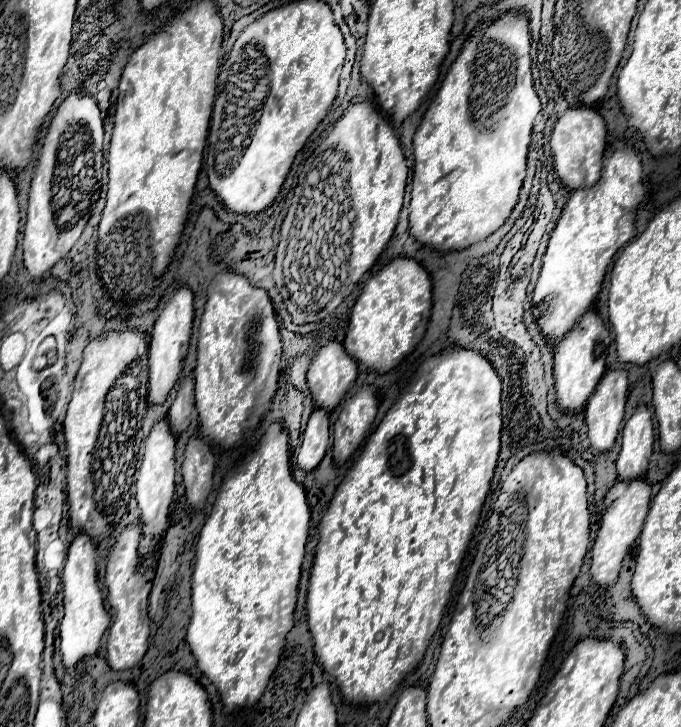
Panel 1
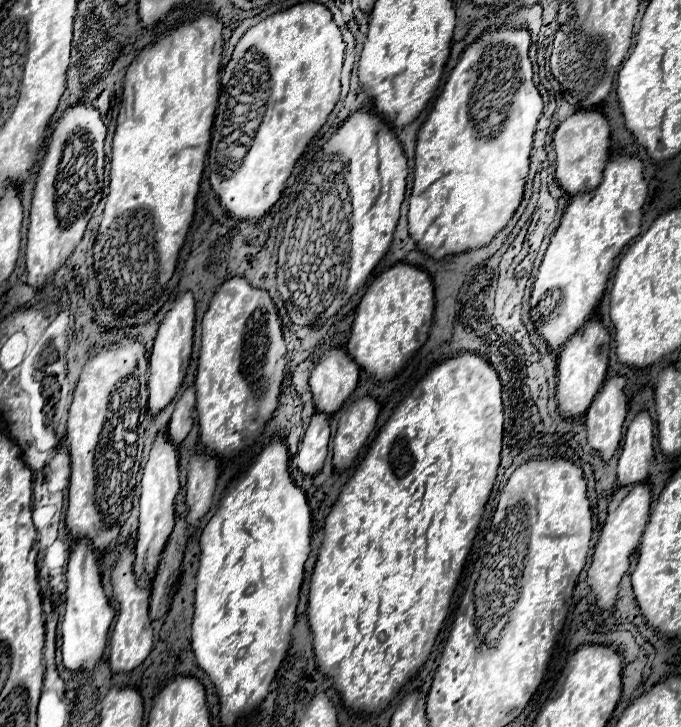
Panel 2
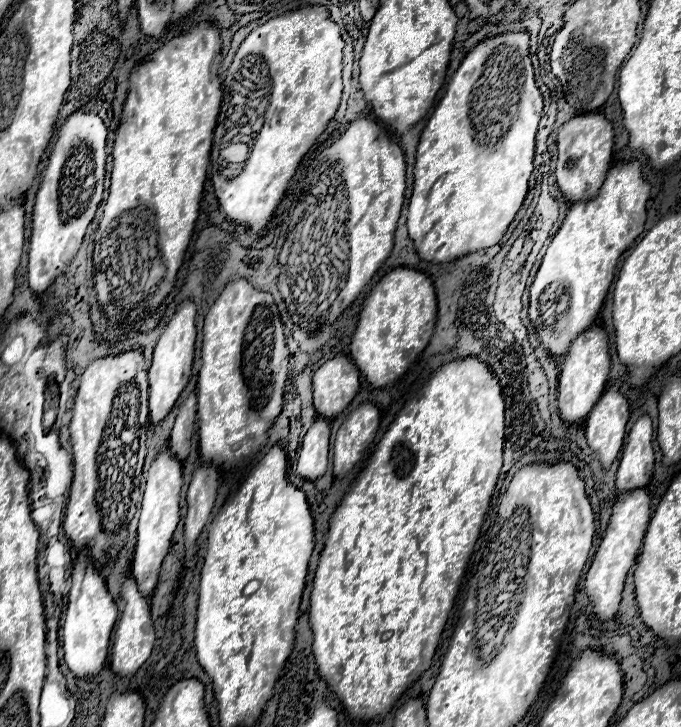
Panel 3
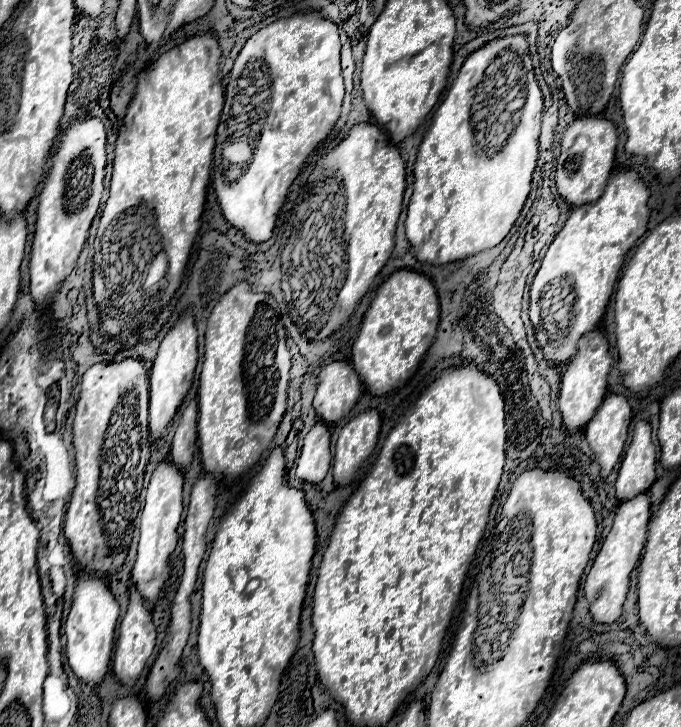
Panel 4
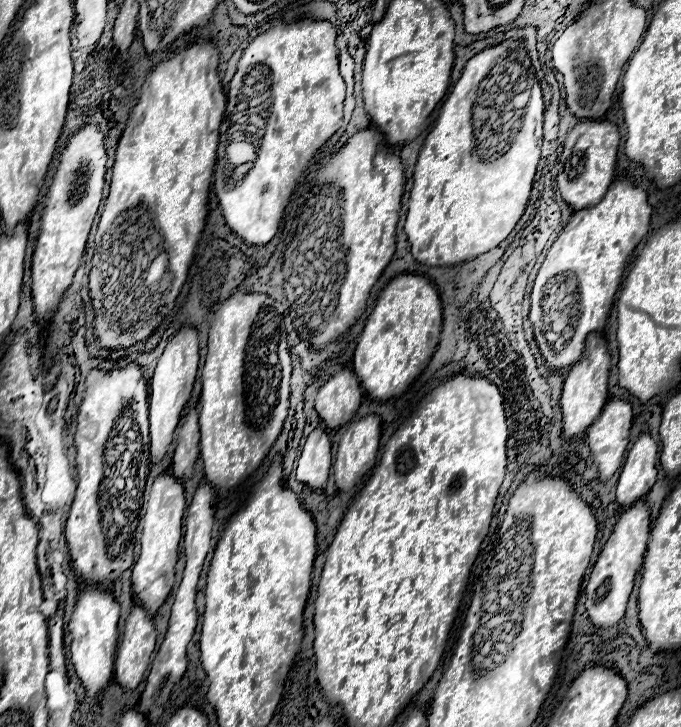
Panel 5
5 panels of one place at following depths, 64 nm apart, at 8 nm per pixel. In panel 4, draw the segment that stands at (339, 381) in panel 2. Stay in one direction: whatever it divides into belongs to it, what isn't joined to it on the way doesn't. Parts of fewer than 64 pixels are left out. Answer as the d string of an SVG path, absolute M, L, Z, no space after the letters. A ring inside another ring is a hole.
M332 362L318 374L314 408L324 422L338 422L356 404L362 394L358 374L348 362Z

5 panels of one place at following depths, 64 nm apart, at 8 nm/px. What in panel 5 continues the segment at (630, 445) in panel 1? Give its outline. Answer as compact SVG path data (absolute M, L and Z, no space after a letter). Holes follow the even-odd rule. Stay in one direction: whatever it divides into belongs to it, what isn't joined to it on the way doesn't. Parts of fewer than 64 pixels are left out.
M644 426L638 440L632 446L632 450L628 452L624 468L618 478L616 500L622 508L626 508L626 506L630 506L630 502L636 502L638 498L646 496L650 492L650 488L654 486L656 456L658 456L658 446L650 438L648 426Z

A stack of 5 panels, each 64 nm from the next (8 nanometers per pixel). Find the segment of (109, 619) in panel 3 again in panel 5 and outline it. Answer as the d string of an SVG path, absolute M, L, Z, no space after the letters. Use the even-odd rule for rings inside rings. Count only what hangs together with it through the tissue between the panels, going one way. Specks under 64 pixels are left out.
M96 584L82 586L72 618L68 622L68 630L72 634L70 644L70 660L76 668L76 674L86 688L86 696L98 696L112 678L112 662L118 642L118 618L120 618L120 604L114 600L112 594L104 592Z

